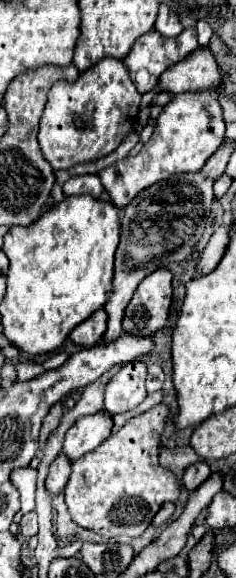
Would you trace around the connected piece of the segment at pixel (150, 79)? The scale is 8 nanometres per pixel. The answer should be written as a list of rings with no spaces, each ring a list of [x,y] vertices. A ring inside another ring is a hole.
[[[194,27],[192,29],[184,29],[178,37],[172,37],[172,39],[160,35],[158,31],[150,31],[150,33],[142,35],[140,39],[136,39],[132,51],[124,59],[124,65],[128,67],[130,77],[132,77],[134,85],[136,85],[136,89],[138,89],[138,93],[142,95],[142,93],[148,93],[158,83],[160,75],[166,69],[170,69],[172,65],[176,65],[178,61],[182,61],[188,53],[192,53],[196,49],[198,49],[198,41],[196,41],[196,29]]]

